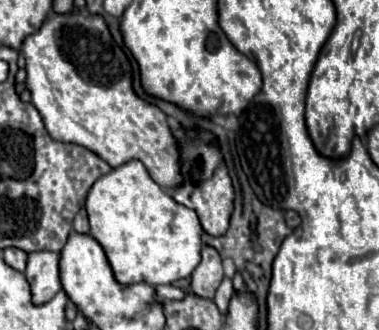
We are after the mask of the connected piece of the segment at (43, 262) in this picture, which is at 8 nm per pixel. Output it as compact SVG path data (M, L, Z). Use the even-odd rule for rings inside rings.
M34 251L28 255L28 267L26 267L26 279L32 287L34 303L46 303L50 297L54 297L60 289L60 253L54 251Z

